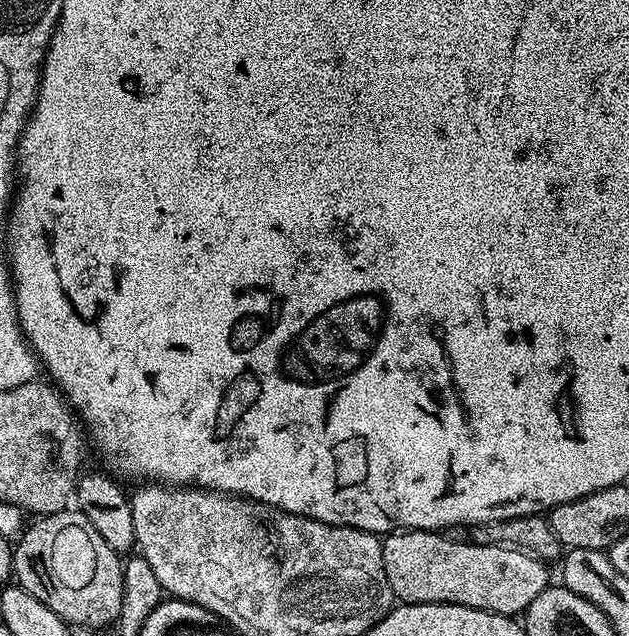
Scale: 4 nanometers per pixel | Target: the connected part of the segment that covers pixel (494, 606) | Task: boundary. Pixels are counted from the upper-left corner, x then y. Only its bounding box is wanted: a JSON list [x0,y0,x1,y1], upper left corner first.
[381,530,550,615]

